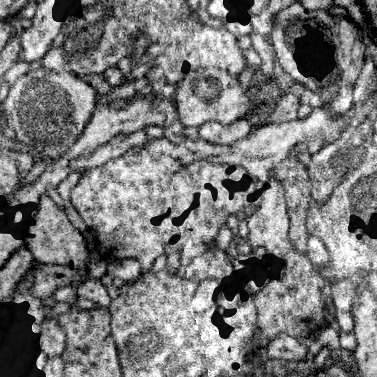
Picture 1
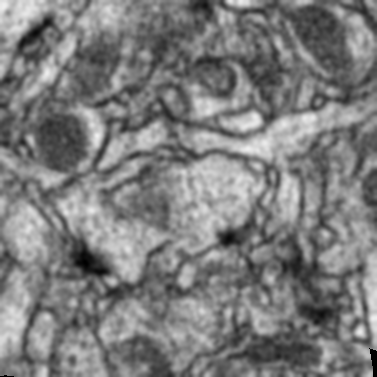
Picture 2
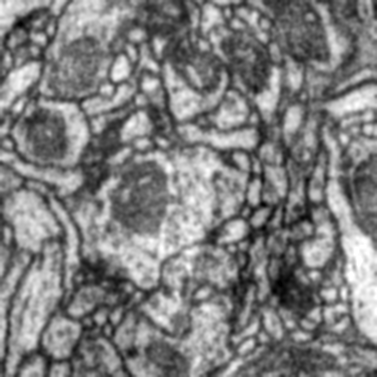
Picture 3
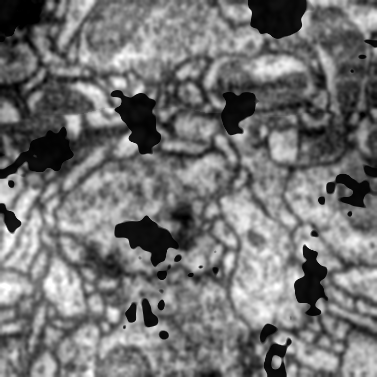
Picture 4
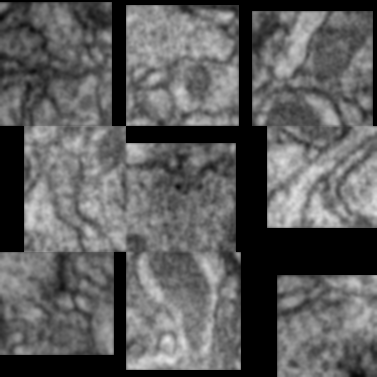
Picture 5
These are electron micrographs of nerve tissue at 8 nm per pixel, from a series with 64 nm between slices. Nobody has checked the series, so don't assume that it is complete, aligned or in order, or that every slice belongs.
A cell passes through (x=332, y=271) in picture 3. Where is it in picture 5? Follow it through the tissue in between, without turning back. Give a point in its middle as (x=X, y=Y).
(x=86, y=264)

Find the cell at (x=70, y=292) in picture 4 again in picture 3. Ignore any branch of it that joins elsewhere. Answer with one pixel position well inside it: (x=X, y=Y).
(x=27, y=214)

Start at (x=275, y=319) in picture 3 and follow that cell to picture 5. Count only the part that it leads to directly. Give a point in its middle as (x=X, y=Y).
(x=31, y=313)

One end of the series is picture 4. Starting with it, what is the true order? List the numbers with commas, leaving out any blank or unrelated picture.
4, 5, 1, 2, 3

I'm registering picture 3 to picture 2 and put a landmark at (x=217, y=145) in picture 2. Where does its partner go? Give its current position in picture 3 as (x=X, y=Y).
(x=202, y=138)

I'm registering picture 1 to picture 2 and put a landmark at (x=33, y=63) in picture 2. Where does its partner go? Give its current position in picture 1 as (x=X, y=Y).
(x=17, y=40)

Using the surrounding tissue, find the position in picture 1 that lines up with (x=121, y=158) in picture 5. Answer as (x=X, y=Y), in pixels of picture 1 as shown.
(x=350, y=174)

